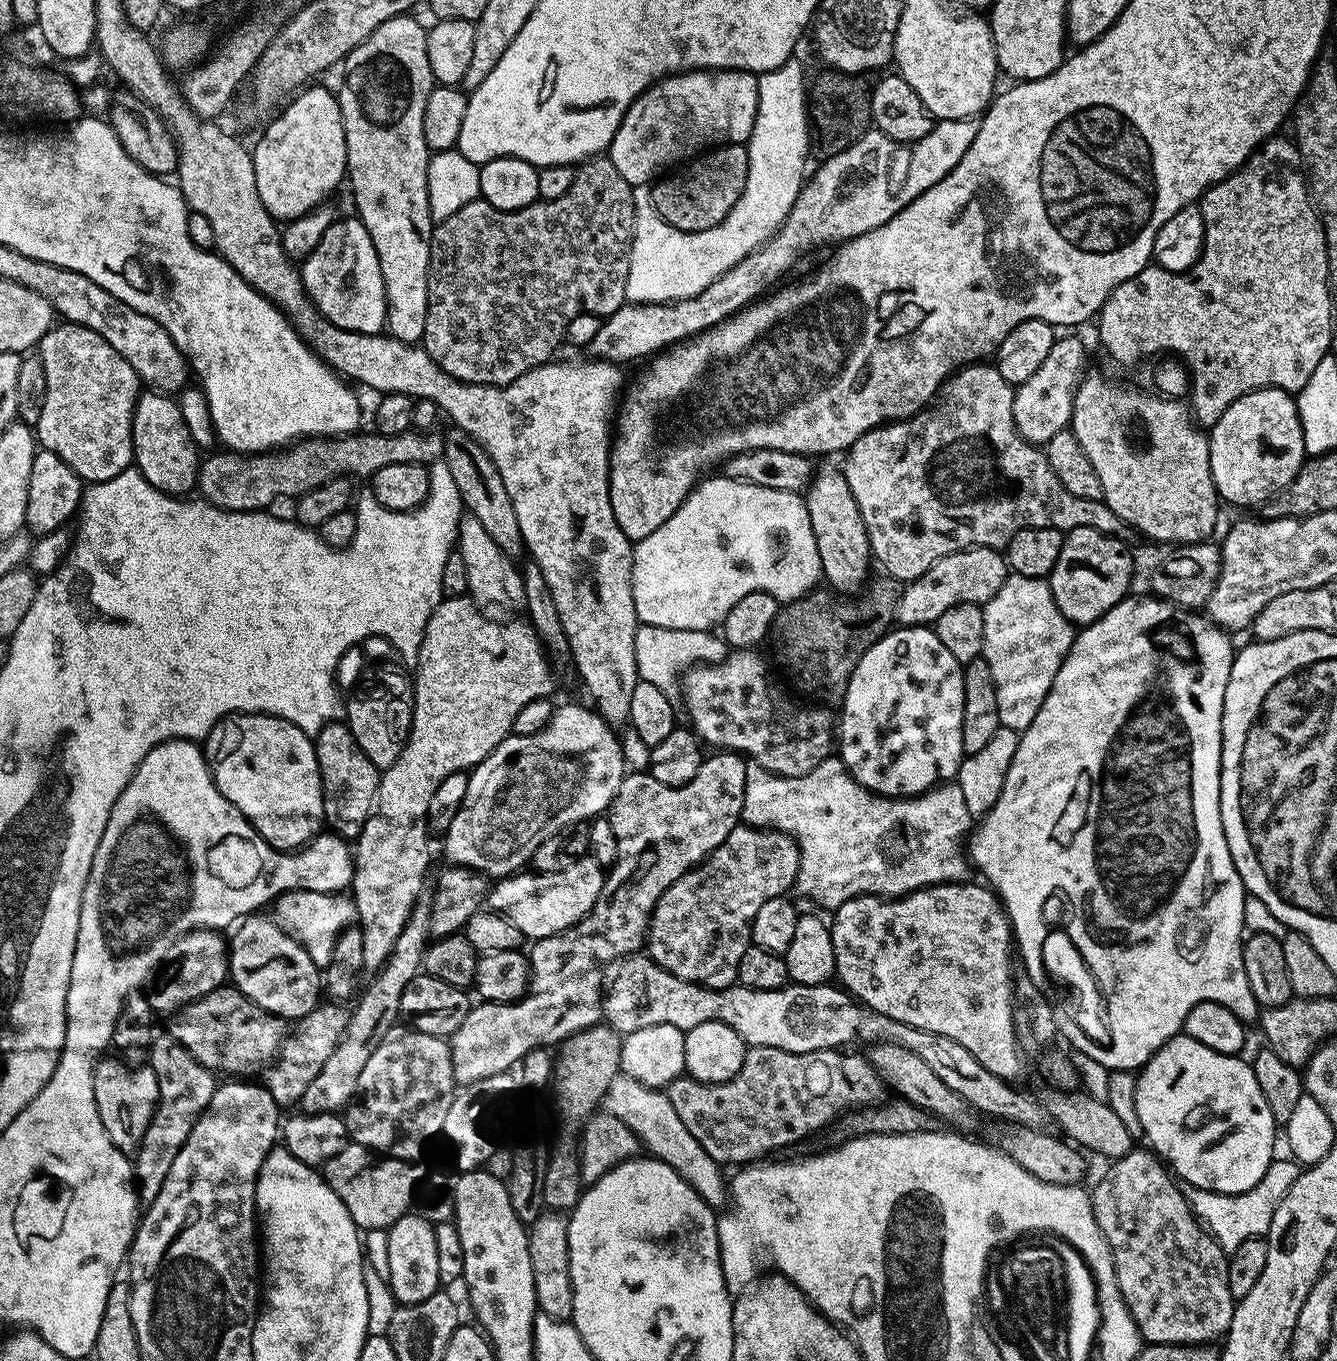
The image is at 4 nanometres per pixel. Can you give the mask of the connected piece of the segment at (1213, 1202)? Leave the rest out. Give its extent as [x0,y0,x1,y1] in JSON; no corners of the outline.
[1184,1158,1301,1254]

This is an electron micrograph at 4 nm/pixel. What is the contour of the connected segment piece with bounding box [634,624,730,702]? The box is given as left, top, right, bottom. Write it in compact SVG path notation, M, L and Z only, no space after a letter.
M640 624L634 638L637 677L658 686L658 690L662 690L662 694L674 702L681 699L682 677L689 668L697 664L717 664L729 651L728 645L712 630L670 630L662 626Z

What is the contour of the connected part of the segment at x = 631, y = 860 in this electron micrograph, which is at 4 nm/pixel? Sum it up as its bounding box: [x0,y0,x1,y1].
[448,750,749,1085]

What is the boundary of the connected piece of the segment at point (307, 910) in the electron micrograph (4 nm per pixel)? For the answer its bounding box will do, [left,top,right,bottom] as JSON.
[274,892,357,970]

